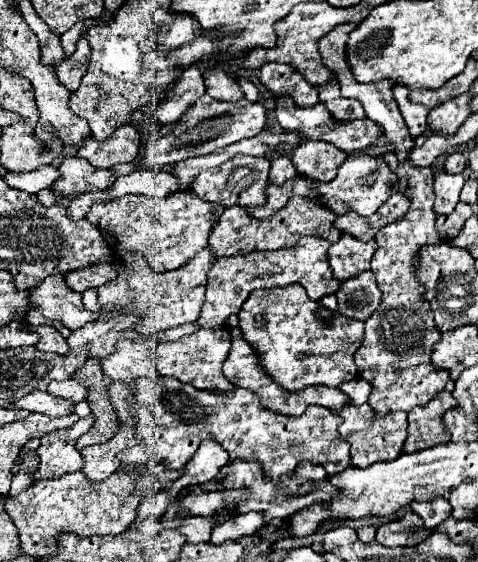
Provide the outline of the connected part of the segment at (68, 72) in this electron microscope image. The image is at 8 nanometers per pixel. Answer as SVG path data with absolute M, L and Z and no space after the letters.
M80 37L78 47L74 51L74 55L70 59L64 59L62 63L58 63L56 69L56 79L68 89L68 91L76 91L76 87L80 85L86 69L88 69L88 61L90 61L90 47L86 37Z

